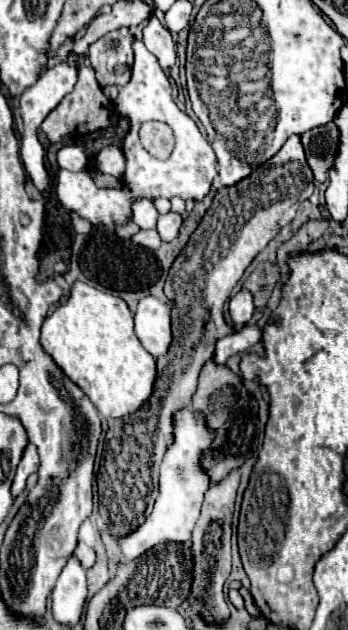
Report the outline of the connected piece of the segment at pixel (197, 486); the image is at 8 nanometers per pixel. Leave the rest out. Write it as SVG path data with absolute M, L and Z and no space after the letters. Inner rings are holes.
M190 407L174 411L172 421L174 421L172 443L168 445L162 467L160 467L160 495L154 503L154 511L148 515L148 519L138 529L118 539L120 549L126 559L136 559L158 543L188 541L200 517L204 493L210 489L210 475L202 469L200 457L202 457L202 451L212 445L216 431L208 427L202 411L190 409Z

